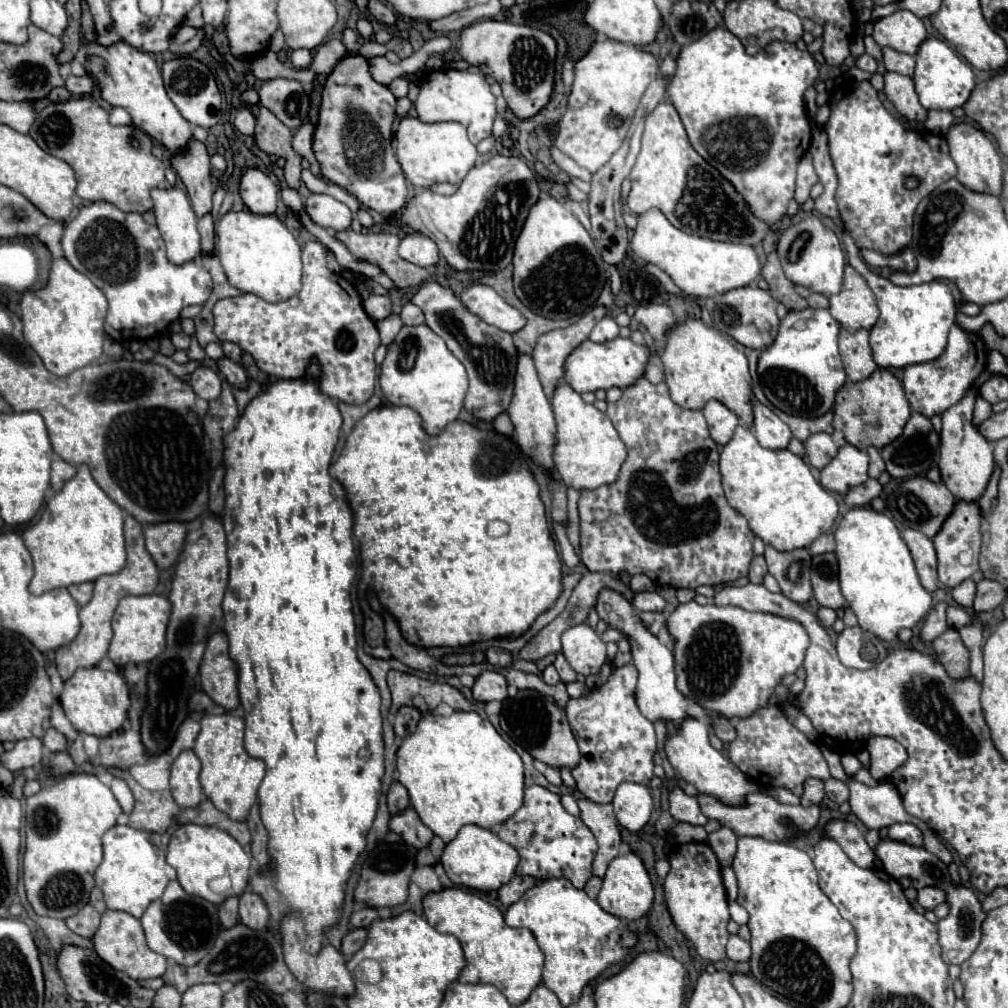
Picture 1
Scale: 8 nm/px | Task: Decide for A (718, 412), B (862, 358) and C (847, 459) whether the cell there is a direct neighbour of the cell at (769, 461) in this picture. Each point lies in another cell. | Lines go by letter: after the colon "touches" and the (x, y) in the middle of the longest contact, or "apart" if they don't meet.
A: touches (731, 437)
B: apart
C: touches (824, 486)

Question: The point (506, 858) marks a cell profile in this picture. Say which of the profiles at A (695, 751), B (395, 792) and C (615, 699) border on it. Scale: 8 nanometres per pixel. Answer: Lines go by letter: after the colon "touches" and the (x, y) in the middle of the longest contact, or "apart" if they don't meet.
A: apart
B: apart
C: apart

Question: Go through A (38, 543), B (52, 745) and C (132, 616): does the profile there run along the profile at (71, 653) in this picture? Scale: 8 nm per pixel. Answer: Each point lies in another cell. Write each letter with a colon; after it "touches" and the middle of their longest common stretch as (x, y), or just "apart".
A: touches (125, 550)
B: apart
C: touches (115, 611)

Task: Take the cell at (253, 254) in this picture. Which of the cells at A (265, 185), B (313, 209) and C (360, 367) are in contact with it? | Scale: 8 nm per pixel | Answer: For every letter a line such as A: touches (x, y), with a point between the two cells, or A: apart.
A: touches (257, 213)
B: apart
C: touches (290, 296)

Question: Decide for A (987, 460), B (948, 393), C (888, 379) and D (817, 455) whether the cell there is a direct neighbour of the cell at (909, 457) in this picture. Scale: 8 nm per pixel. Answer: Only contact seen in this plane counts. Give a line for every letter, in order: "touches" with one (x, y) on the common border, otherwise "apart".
A: touches (938, 448)
B: touches (921, 413)
C: touches (900, 432)
D: apart

